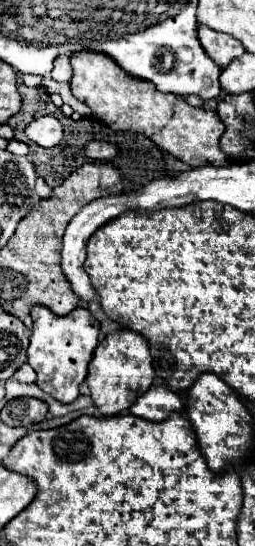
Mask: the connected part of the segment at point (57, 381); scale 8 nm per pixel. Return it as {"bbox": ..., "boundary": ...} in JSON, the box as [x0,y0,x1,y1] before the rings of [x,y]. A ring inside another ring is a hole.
{"bbox":[27,307,99,403],"boundary":[[[33,307],[33,329],[27,347],[29,365],[37,373],[37,385],[61,403],[73,403],[79,397],[79,387],[87,377],[87,367],[93,357],[99,339],[99,321],[87,311],[87,307],[77,307],[69,315],[55,315],[47,307]]]}

